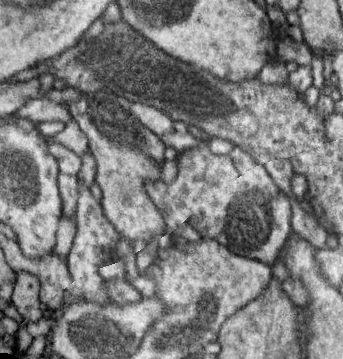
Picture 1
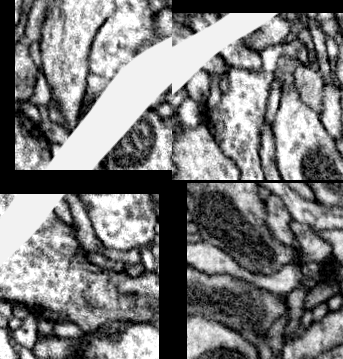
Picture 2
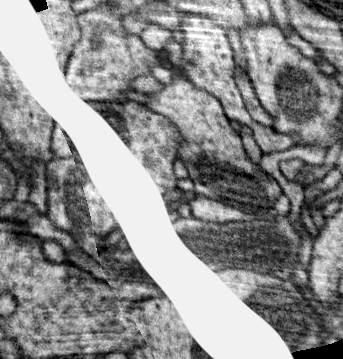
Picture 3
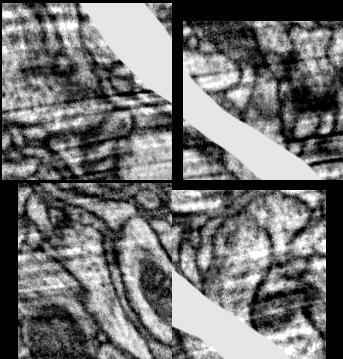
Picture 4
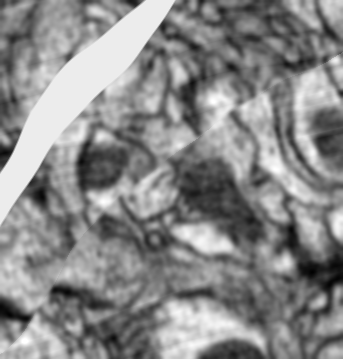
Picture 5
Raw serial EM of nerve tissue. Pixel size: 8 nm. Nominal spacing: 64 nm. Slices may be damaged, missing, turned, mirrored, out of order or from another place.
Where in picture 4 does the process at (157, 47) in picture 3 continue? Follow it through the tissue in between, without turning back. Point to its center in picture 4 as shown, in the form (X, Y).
(36, 207)

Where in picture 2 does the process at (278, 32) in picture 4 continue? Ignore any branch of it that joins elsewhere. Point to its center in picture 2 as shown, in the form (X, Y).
(279, 217)

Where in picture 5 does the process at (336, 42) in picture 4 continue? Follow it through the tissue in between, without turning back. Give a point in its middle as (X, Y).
(341, 222)

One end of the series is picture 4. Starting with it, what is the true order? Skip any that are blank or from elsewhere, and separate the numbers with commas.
4, 5, 2, 3, 1

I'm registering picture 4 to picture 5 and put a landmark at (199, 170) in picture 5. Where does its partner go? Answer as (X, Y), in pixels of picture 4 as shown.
(46, 327)

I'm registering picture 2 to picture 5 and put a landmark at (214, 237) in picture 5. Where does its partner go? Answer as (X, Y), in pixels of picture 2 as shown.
(219, 258)

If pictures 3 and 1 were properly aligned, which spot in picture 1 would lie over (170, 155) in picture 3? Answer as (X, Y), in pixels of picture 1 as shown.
(175, 185)

